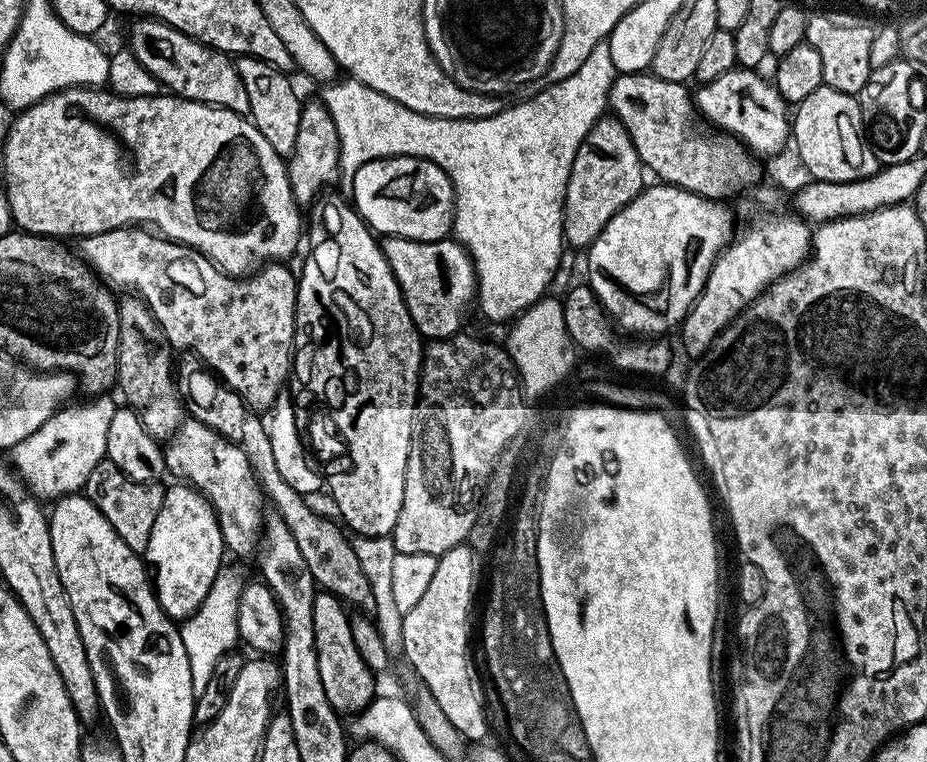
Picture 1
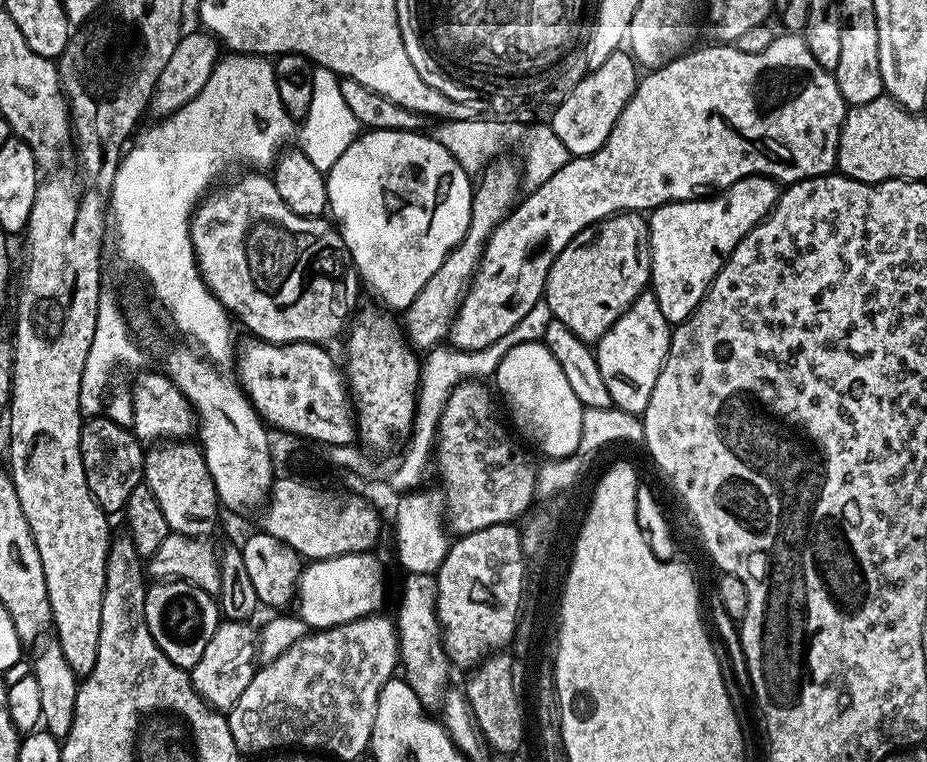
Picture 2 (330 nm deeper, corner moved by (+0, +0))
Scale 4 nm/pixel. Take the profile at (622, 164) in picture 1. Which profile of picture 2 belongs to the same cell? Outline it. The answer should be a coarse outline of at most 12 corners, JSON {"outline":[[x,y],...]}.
{"outline":[[617,212],[550,266],[552,319],[592,346],[652,279],[648,221]]}

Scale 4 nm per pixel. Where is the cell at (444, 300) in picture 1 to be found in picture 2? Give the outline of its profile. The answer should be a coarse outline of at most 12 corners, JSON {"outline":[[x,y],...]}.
{"outline":[[803,35],[639,77],[593,156],[490,234],[450,344],[482,350],[583,228],[836,168]]}

